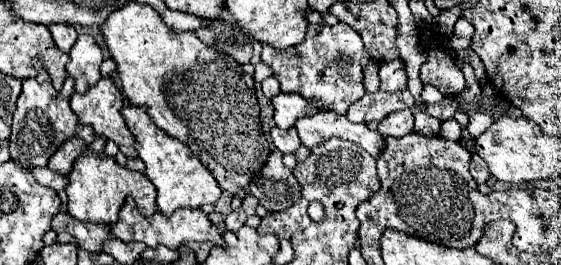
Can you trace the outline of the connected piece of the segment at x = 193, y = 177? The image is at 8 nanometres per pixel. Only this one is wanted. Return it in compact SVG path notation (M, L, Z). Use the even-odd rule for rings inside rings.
M124 106L122 116L126 120L126 126L134 134L134 146L142 162L146 164L146 176L156 186L156 204L162 214L172 214L176 208L198 208L202 204L216 204L222 190L208 168L202 166L202 162L190 152L186 144L180 140L168 136L164 130L160 130L152 118L148 116L144 106Z

